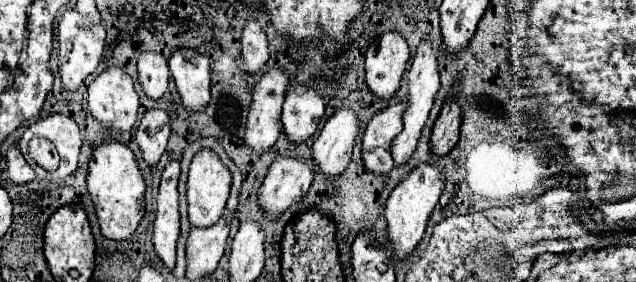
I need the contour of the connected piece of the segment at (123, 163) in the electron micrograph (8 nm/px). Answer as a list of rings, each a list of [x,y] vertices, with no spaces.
[[[104,141],[100,147],[94,149],[90,165],[88,165],[88,179],[86,187],[90,193],[90,199],[94,203],[94,211],[98,217],[100,231],[106,239],[112,241],[124,241],[128,239],[144,215],[144,179],[136,165],[134,153],[118,141]]]

